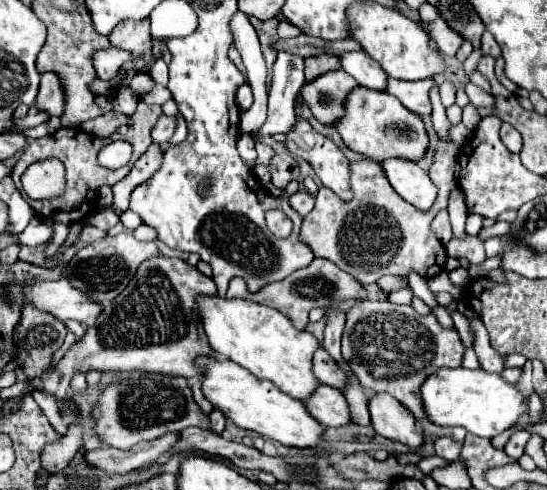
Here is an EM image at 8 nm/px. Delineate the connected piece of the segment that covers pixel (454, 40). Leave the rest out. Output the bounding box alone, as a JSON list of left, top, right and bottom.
[418,19,464,57]

